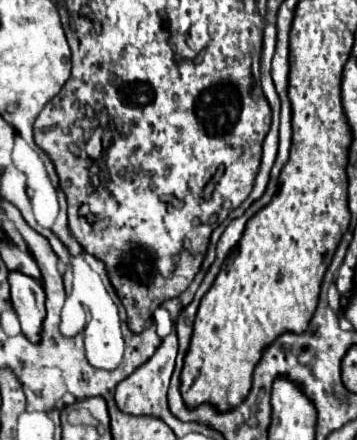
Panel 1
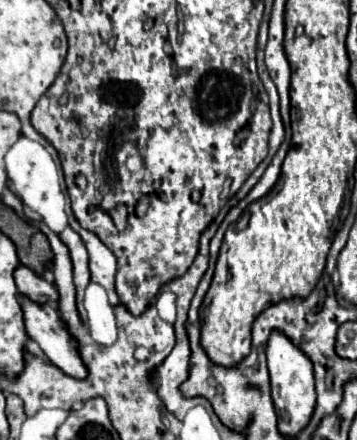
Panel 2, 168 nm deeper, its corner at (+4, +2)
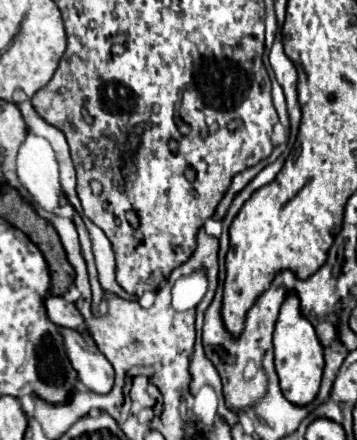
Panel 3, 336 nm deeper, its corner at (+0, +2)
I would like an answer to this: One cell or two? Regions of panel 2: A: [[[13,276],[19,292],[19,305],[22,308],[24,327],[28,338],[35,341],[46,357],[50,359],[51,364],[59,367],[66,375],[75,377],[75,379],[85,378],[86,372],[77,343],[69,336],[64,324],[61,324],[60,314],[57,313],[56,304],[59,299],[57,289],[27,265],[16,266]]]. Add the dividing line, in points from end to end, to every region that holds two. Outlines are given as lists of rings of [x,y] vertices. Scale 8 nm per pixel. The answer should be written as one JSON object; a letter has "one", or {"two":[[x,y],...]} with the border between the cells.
{"A":{"two":[[19,294],[24,294],[37,302],[52,302],[55,305]]}}

